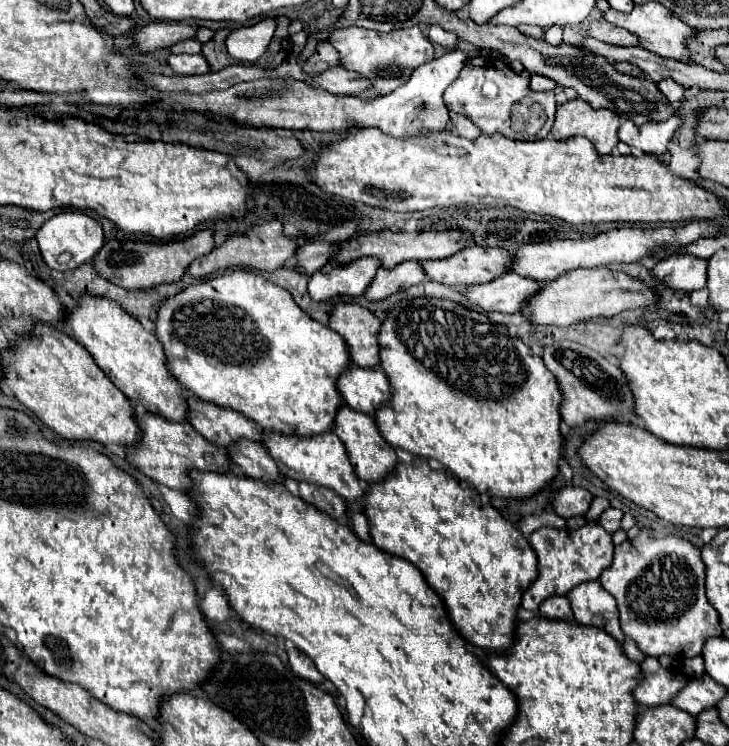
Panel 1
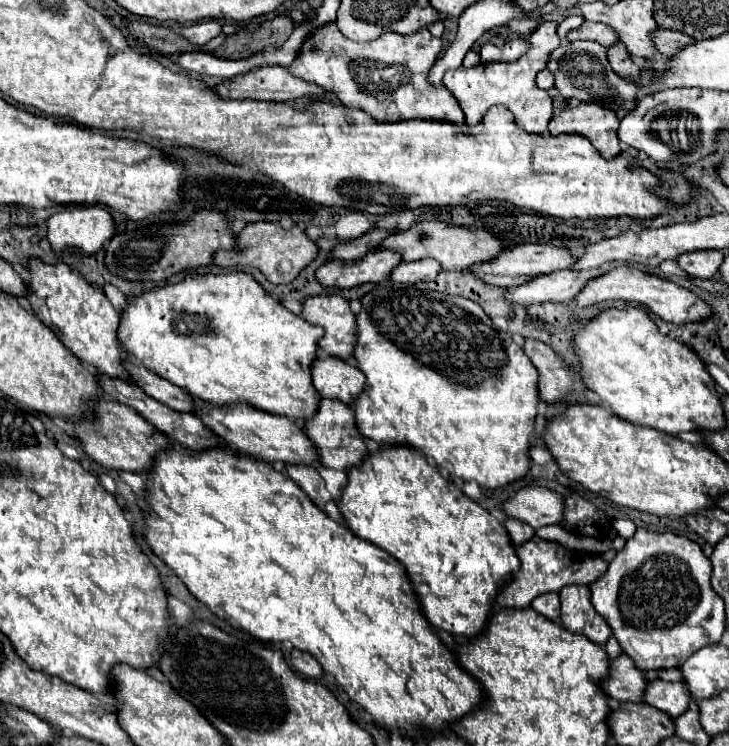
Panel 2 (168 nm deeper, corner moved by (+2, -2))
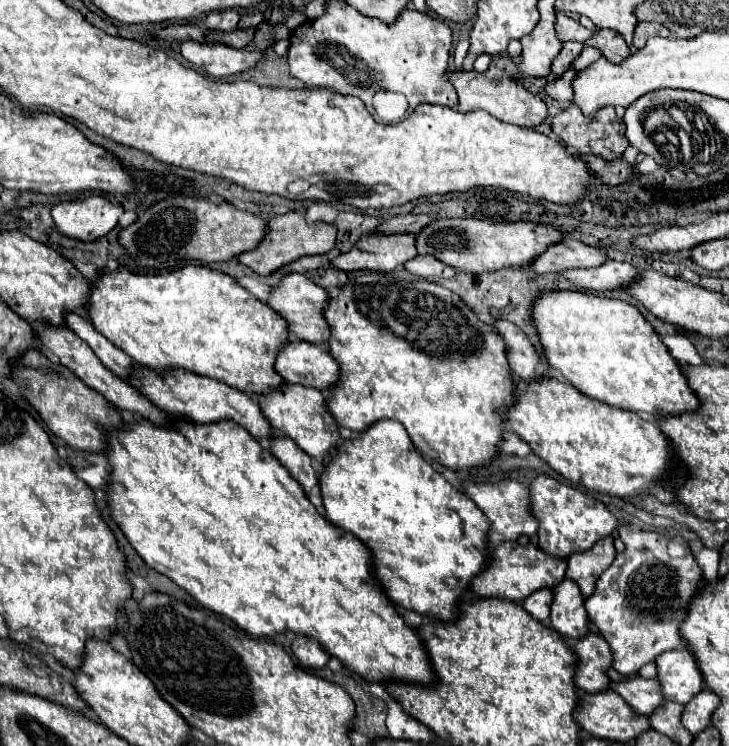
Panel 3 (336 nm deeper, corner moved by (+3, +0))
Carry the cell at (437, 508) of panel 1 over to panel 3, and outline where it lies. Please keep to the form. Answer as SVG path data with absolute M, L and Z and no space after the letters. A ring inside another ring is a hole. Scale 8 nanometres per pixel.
M378 420L356 440L338 444L336 454L318 476L326 518L338 528L354 534L372 554L372 576L380 582L386 596L406 610L430 614L440 620L454 620L458 598L468 590L472 576L486 566L488 518L480 508L444 480L412 446L404 426L394 420Z

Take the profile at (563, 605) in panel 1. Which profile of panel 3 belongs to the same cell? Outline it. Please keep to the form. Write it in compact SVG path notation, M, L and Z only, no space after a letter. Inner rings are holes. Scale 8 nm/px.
M542 588L542 590L536 590L532 592L524 602L524 610L536 618L538 622L546 622L548 616L550 616L550 604L552 604L552 590L550 588Z

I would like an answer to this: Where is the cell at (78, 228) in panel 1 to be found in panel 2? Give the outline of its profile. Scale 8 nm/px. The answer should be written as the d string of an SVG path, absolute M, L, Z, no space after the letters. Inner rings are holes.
M83 206L83 208L63 210L53 214L47 222L47 240L55 254L59 254L65 248L75 248L81 254L91 256L97 250L101 250L111 240L113 234L115 234L115 228L113 228L111 214L101 206Z

